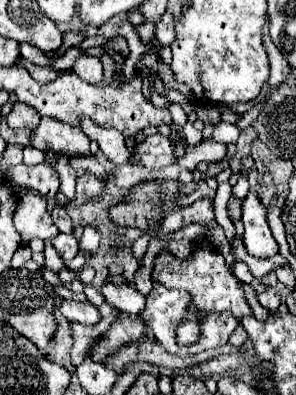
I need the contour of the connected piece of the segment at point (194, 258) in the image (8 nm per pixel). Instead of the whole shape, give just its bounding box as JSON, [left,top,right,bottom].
[152,237,252,323]

